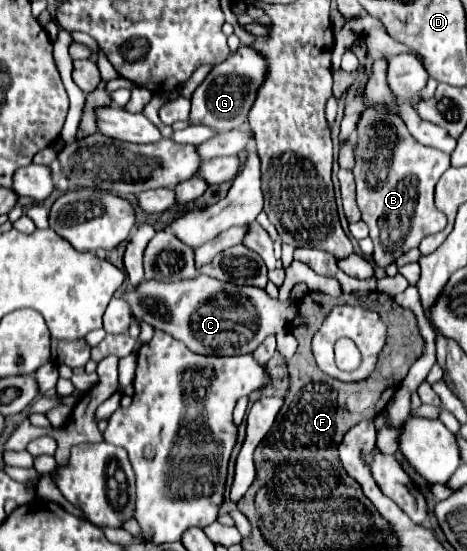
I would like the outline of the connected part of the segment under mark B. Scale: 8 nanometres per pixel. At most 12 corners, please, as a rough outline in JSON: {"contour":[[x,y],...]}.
{"contour":[[376,60],[356,128],[356,194],[386,268],[444,230],[450,154],[384,106]]}

